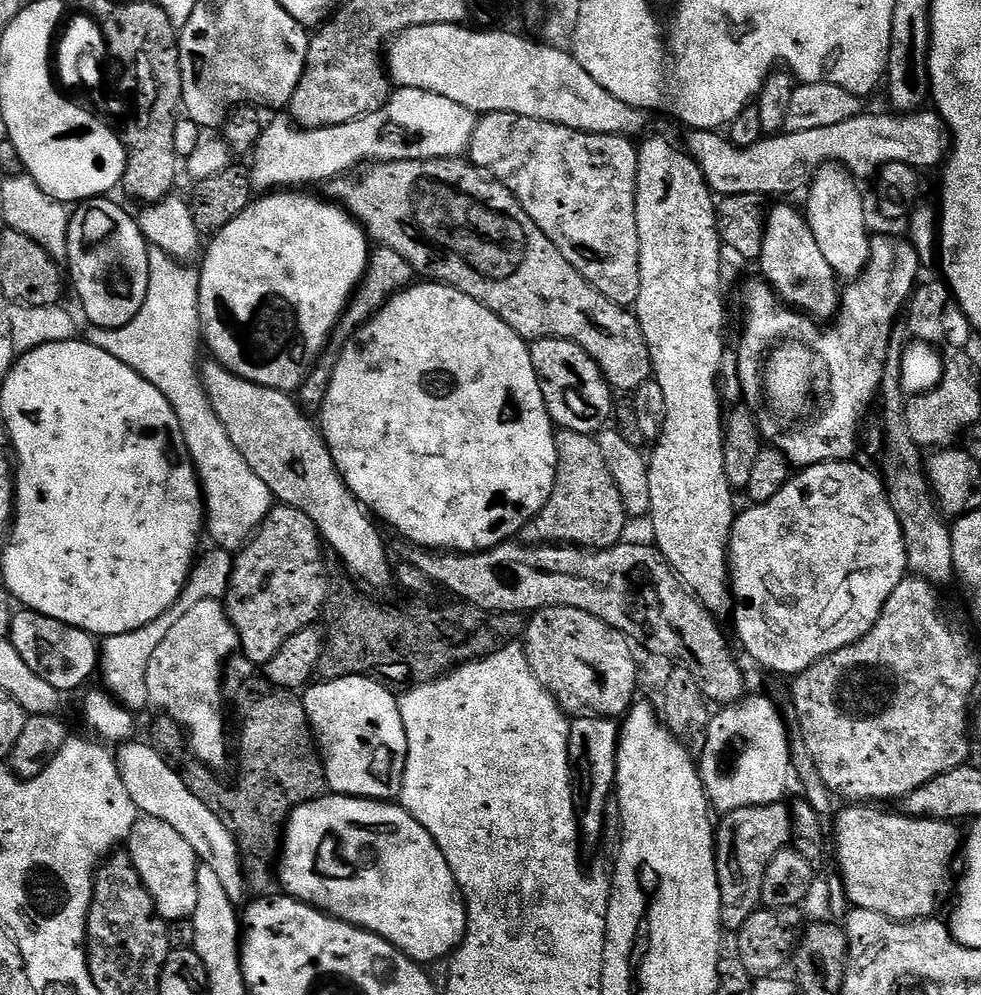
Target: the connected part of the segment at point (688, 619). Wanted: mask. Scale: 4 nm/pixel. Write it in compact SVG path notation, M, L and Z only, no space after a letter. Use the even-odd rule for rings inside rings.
M509 542L499 544L485 552L446 552L433 550L431 548L409 547L406 554L406 560L422 570L426 579L432 586L441 584L448 592L453 592L457 601L465 604L473 604L475 608L481 608L487 612L519 612L521 614L531 614L542 610L543 608L573 608L574 610L582 610L585 617L593 616L602 622L606 622L609 628L618 630L623 636L628 637L629 641L635 642L637 645L644 644L644 648L648 652L653 652L656 656L665 656L668 660L676 660L672 662L683 662L687 667L691 668L692 673L696 675L697 682L700 683L700 689L704 695L704 699L716 706L731 706L745 699L744 692L744 672L736 665L736 660L732 657L732 652L728 649L728 644L724 641L724 636L720 633L721 621L713 616L711 612L705 610L698 602L698 598L692 595L685 588L684 583L678 579L676 571L670 566L670 562L660 552L659 548L648 544L628 544L629 542L621 542L615 544L613 548L601 548L599 550L585 550L577 548L571 544L538 544L530 545L523 542Z

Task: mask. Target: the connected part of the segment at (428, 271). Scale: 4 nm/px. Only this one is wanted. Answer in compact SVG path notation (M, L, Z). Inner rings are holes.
M443 156L437 160L382 160L368 162L327 181L327 199L340 205L379 246L398 250L421 277L437 284L449 284L462 294L486 306L502 318L523 340L573 340L602 370L617 393L635 394L638 386L653 379L652 359L635 311L610 302L538 230L522 210L518 198L505 184L499 184L464 158Z

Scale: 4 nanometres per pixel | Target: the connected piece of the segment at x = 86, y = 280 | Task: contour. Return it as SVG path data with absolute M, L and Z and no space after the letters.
M112 198L86 200L80 208L68 217L68 258L67 271L70 273L70 284L76 287L76 296L84 307L85 321L94 327L106 329L122 328L142 309L146 301L147 286L150 284L149 243L140 232L135 215L124 208L119 208Z

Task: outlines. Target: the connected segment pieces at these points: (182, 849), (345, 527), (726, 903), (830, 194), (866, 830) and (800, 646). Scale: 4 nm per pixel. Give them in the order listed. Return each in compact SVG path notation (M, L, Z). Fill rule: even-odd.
M141 815L130 830L126 851L154 902L156 913L166 922L187 921L198 902L198 861L194 846L190 846L190 842L186 842L186 838L182 838L174 826L153 816Z
M211 358L205 359L199 365L198 371L200 385L204 388L214 414L218 416L218 422L222 422L226 434L230 434L230 442L234 442L238 454L242 454L242 458L250 462L250 470L254 470L254 474L258 474L258 478L262 478L262 482L270 486L273 497L280 504L294 506L294 510L302 510L302 514L306 514L310 522L314 522L314 526L320 531L321 541L340 555L340 560L348 567L350 575L365 580L372 588L384 588L388 583L391 585L394 580L394 564L392 560L388 561L388 548L376 529L377 521L346 486L328 443L320 435L319 427L313 421L312 424L308 421L311 420L309 413L305 412L289 393L250 382Z
M787 803L767 804L766 806L746 806L742 810L734 810L727 813L723 817L724 820L719 821L716 833L716 873L718 874L718 886L720 887L720 922L725 933L739 933L742 926L746 926L746 918L750 918L750 914L754 914L757 908L761 907L760 899L762 898L762 878L766 878L766 866L770 866L770 861L774 859L774 854L778 854L783 848L789 847L792 841L792 809Z
M825 166L812 177L807 189L808 208L806 219L810 230L822 249L826 262L835 270L837 277L844 282L855 282L864 273L870 258L870 231L868 216L864 213L864 200L856 189L857 181L839 166Z
M848 806L848 809L836 820L836 860L840 863L838 873L844 880L848 903L852 908L865 908L874 910L874 914L889 916L897 922L915 922L925 918L932 918L937 915L940 903L944 900L944 895L948 892L948 883L953 883L954 872L952 876L952 859L957 859L958 853L962 848L962 832L959 832L957 825L951 820L927 820L926 818L914 818L905 816L899 811L883 812L880 806Z
M835 460L829 464L815 464L797 471L770 498L768 504L752 504L741 511L732 524L732 543L730 545L730 583L734 601L734 617L736 616L736 636L740 644L761 664L772 672L781 672L787 678L795 678L805 672L811 664L818 664L823 656L834 654L854 642L858 642L878 622L890 594L902 582L908 572L906 558L906 542L902 534L902 526L898 522L898 514L890 506L888 495L884 493L884 482L868 468L857 462Z

